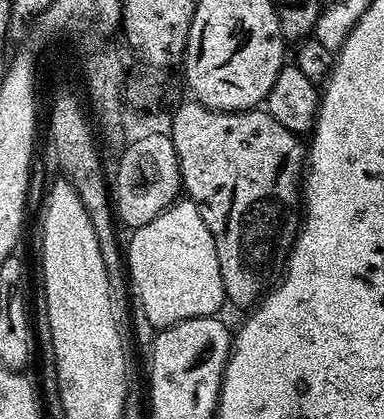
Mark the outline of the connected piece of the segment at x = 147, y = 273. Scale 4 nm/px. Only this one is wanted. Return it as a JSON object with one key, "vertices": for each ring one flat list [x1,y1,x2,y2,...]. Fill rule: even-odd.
{"vertices":[[189,199,176,200,174,205,157,219,145,223,145,227,134,230,130,234,131,242,125,245,125,269,129,274,129,285,133,297,139,300,143,313,156,330,177,324,178,321,194,317,214,317,225,305,225,294,221,283,221,263,217,263,217,247,213,243,213,235,209,235,209,227,205,227,205,219,201,219,201,211]]}

